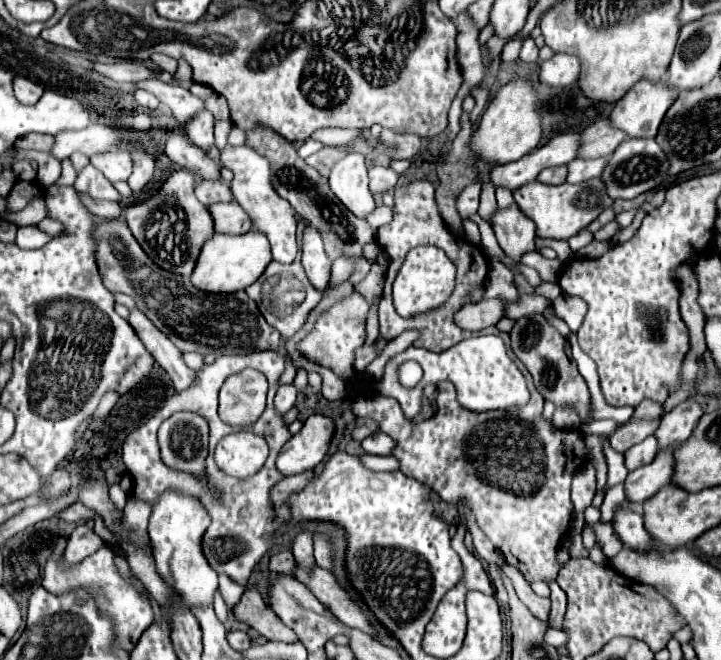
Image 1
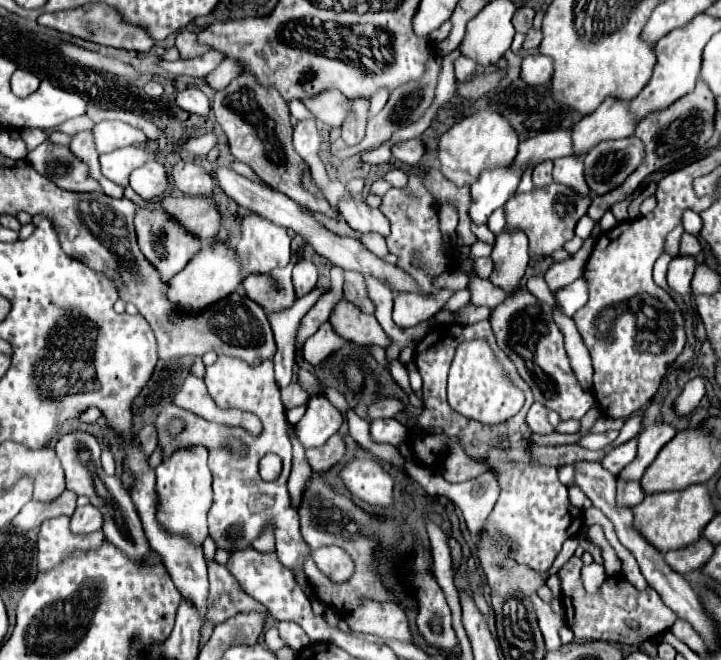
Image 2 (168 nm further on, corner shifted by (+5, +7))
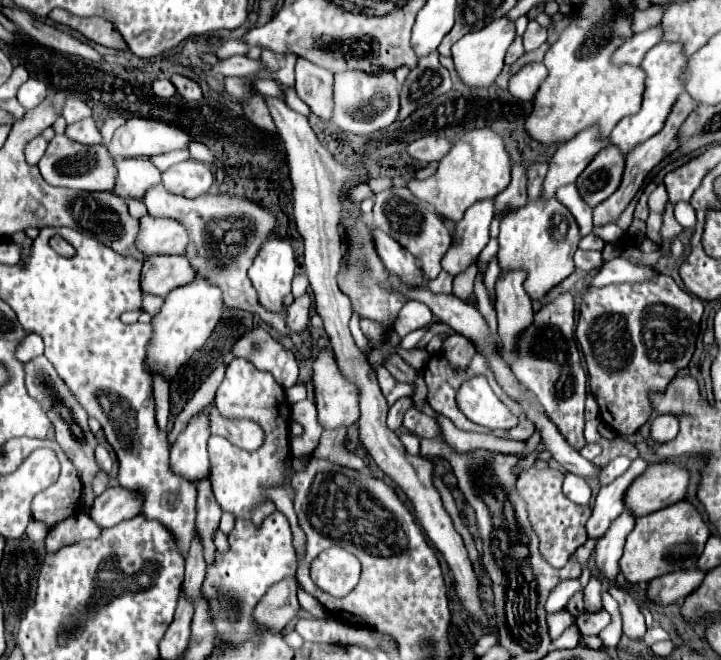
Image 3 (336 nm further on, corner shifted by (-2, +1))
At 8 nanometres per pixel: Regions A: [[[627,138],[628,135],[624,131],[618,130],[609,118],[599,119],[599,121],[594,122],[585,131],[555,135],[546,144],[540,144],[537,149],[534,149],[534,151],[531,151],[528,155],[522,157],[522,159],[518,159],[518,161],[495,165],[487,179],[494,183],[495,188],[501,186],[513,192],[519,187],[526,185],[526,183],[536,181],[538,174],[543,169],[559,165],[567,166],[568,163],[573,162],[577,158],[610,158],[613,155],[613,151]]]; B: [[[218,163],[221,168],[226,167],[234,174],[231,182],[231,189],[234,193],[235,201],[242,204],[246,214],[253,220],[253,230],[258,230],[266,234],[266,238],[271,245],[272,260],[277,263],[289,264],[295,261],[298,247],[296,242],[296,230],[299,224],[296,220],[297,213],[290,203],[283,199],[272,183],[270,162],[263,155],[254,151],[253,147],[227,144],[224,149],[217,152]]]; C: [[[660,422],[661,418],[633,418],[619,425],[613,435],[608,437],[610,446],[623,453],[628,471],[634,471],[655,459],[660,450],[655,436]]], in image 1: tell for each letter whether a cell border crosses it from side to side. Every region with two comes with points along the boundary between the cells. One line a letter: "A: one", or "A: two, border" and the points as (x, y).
A: two, border (581, 132), (583, 147), (580, 150), (579, 157)
B: one
C: two, border (654, 435), (649, 434), (636, 444), (630, 446), (623, 453)

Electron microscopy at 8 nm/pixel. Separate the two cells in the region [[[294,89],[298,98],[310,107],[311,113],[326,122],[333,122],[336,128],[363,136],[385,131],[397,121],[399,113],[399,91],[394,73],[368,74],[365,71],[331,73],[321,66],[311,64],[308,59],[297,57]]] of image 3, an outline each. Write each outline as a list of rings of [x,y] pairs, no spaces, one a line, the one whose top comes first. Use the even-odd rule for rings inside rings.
[[[297,57],[294,89],[311,113],[326,122],[333,118],[333,82],[335,73]]]
[[[345,71],[335,73],[333,82],[333,118],[336,128],[363,136],[385,131],[397,121],[399,113],[399,91],[394,73],[368,74],[365,71]]]

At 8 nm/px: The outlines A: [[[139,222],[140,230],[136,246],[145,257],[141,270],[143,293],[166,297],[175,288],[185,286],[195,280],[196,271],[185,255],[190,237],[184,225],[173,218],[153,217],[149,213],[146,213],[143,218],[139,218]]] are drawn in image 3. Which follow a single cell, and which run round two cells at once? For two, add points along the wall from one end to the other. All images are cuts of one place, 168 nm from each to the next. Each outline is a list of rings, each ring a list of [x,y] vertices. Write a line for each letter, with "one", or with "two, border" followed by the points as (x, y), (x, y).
A: two, border (184, 254), (155, 253), (145, 257)

